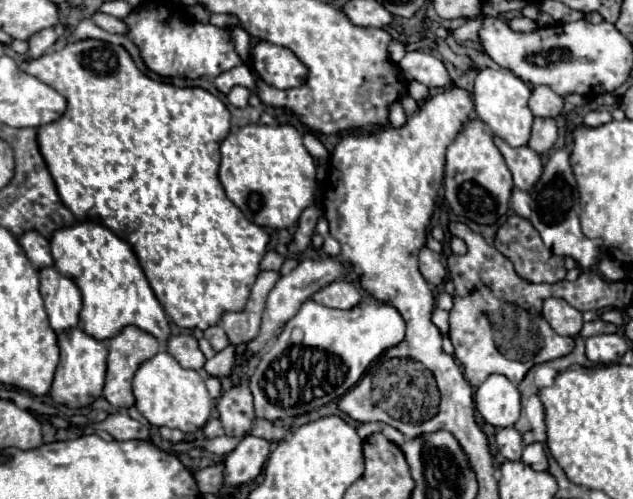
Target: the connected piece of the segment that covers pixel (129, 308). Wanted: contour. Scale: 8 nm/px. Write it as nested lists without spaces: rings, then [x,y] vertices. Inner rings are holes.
[[[81,222],[71,228],[57,230],[51,238],[51,254],[55,268],[65,274],[65,278],[71,278],[81,290],[81,328],[89,330],[93,338],[109,340],[125,326],[137,326],[159,342],[169,340],[169,318],[157,302],[133,248],[125,240],[117,238],[109,228],[93,222]]]

